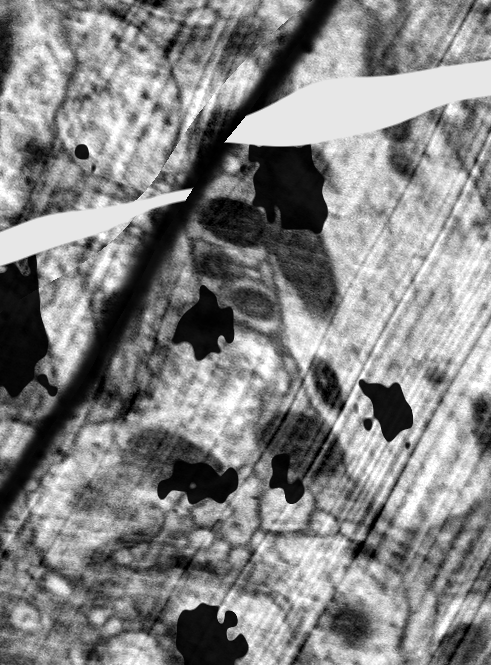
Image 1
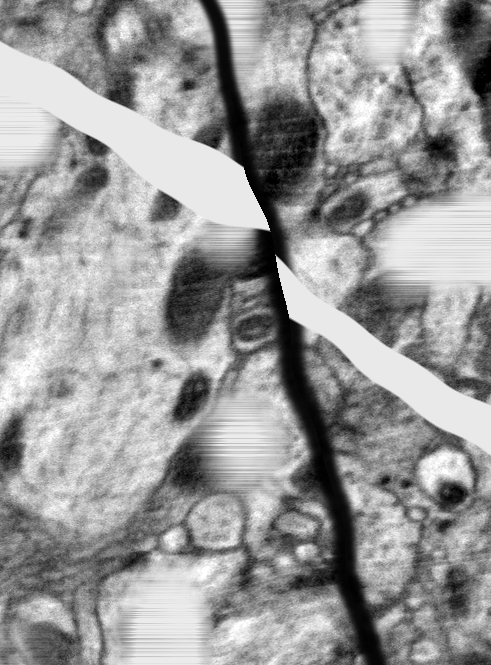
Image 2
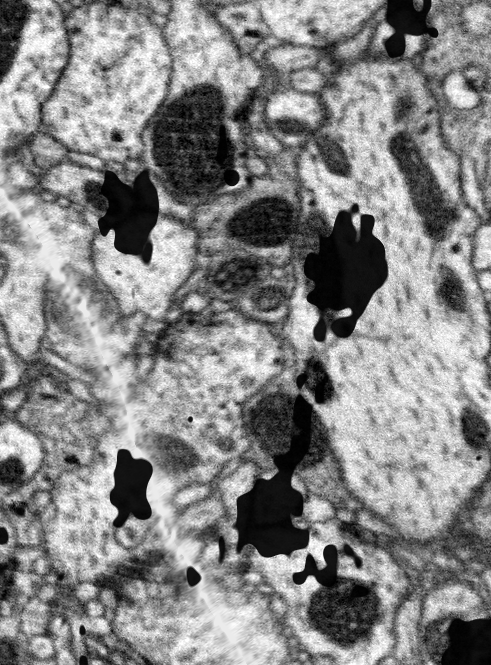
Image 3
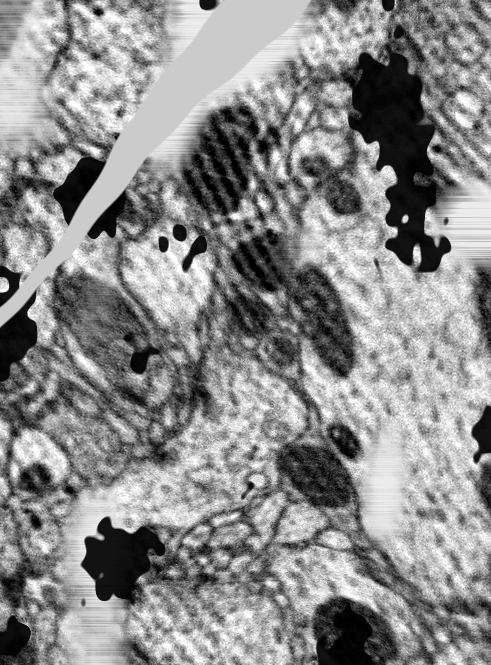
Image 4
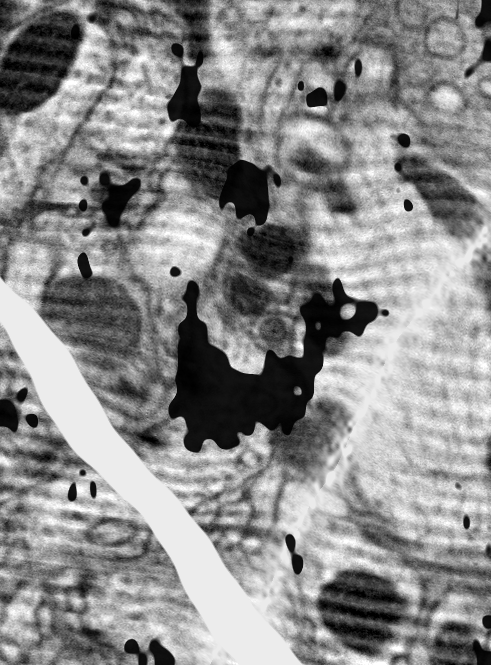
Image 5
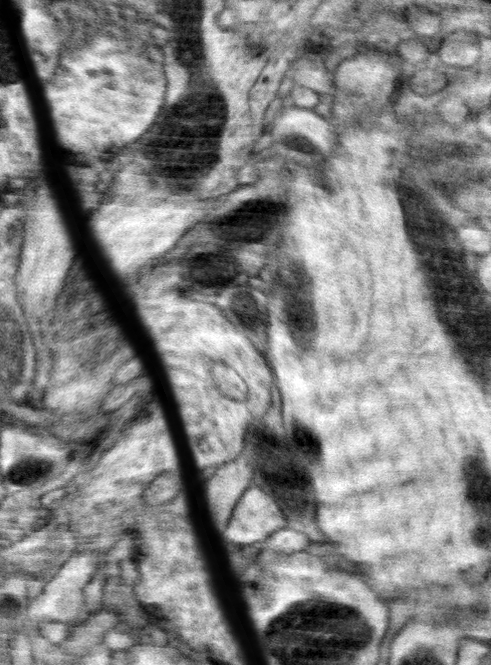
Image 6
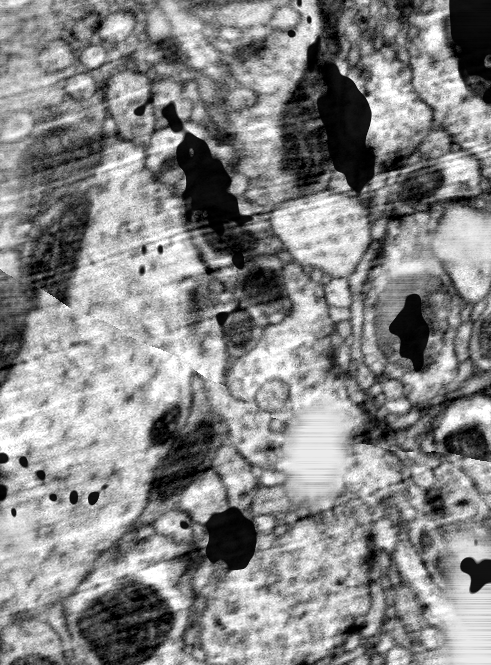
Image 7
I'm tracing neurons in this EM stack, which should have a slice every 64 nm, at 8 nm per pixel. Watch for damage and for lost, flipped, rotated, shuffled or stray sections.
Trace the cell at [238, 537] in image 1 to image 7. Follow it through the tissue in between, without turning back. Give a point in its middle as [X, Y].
[230, 466]

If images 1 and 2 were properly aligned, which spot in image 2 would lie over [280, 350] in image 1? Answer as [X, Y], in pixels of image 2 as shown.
[238, 365]

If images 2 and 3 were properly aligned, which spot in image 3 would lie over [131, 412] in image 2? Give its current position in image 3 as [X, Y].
[364, 379]

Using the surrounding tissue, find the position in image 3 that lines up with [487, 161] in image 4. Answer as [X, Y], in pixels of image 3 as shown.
[470, 143]

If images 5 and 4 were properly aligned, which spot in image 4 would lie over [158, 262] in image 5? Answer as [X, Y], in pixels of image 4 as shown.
[158, 283]

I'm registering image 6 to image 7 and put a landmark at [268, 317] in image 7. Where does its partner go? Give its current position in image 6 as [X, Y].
[212, 297]

